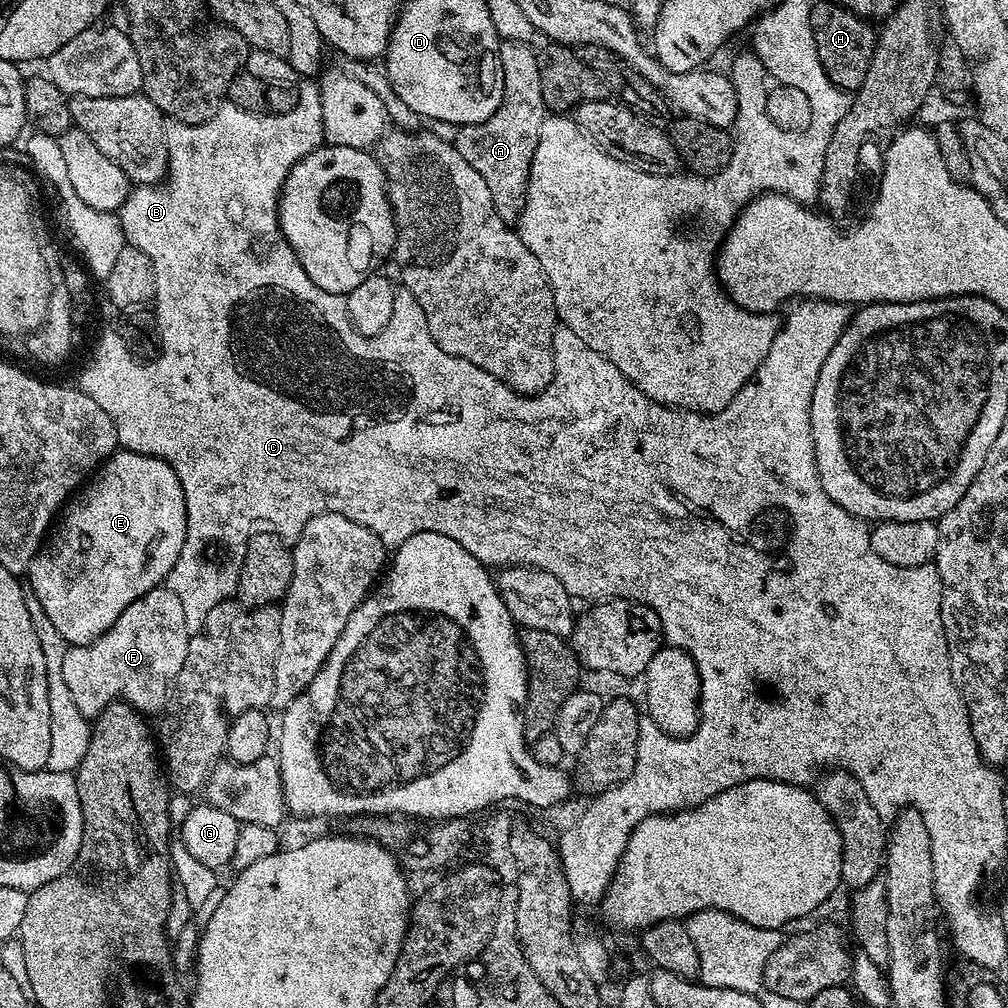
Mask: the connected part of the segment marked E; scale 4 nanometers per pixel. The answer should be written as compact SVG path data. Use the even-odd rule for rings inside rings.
M117 450L67 501L30 562L26 584L38 594L42 610L69 646L89 644L118 622L130 602L167 581L178 554L182 554L182 542L186 542L186 498L178 474L157 456Z

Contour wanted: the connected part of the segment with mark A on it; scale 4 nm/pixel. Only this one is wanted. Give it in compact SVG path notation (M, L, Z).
M506 40L501 43L500 69L504 83L502 102L498 110L490 114L490 118L477 124L463 125L455 141L458 154L462 154L462 158L466 158L466 162L470 162L470 166L474 166L478 174L482 174L482 179L490 189L490 198L494 198L494 210L498 210L498 214L510 226L519 221L520 211L524 208L524 199L528 197L528 175L534 158L534 150L538 146L538 130L542 130L542 122L546 115L544 107L546 90L542 86L542 78L538 78L537 49L531 48L532 46L531 43L522 40Z

